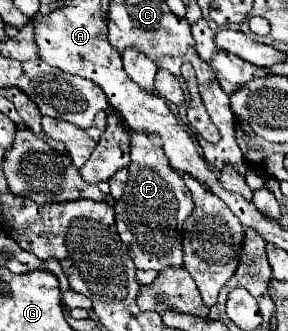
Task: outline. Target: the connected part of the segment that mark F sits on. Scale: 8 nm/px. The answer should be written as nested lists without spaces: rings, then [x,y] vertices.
[[[126,128],[126,130],[128,130],[128,134],[130,134],[130,158],[132,158],[132,162],[130,162],[130,166],[128,166],[130,178],[128,178],[128,182],[126,182],[124,194],[122,194],[122,198],[116,202],[116,228],[118,228],[118,234],[120,234],[122,242],[128,246],[130,256],[132,256],[132,262],[134,262],[134,266],[136,266],[138,270],[158,270],[158,272],[160,272],[160,270],[164,270],[164,268],[182,268],[182,224],[184,224],[184,220],[194,212],[192,194],[190,194],[190,190],[186,188],[182,176],[176,174],[176,172],[172,172],[172,168],[170,168],[170,164],[168,164],[168,158],[164,156],[164,152],[160,152],[160,140],[156,140],[156,136],[142,136],[142,132],[132,132],[130,128]]]

